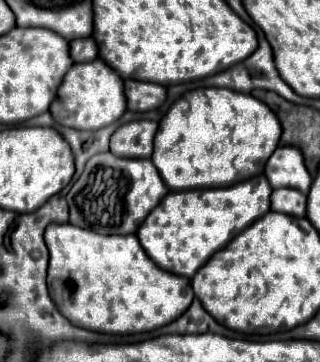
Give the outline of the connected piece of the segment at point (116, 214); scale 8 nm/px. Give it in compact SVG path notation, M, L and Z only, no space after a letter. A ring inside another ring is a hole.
M98 153L66 195L70 207L70 223L104 235L136 233L150 209L168 193L158 169L150 159L122 159L112 153Z

